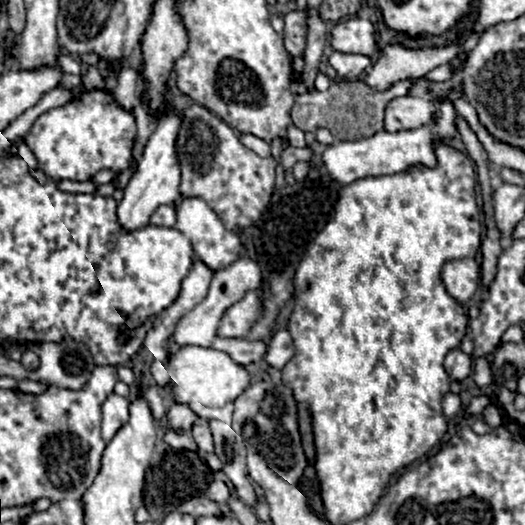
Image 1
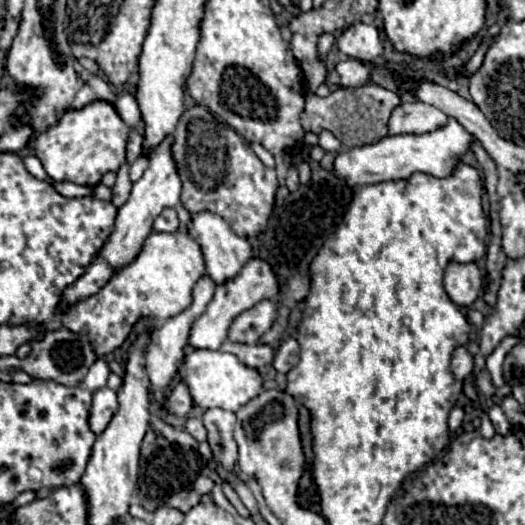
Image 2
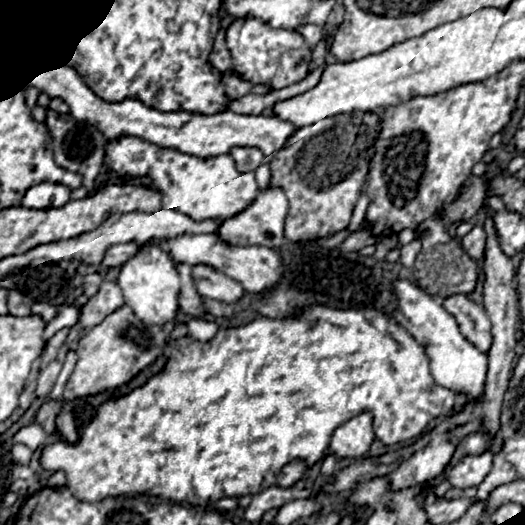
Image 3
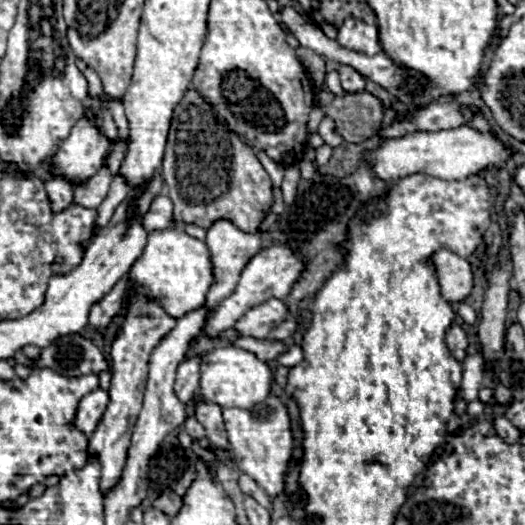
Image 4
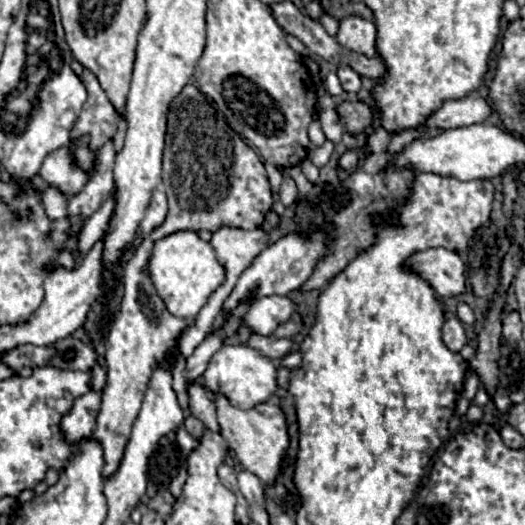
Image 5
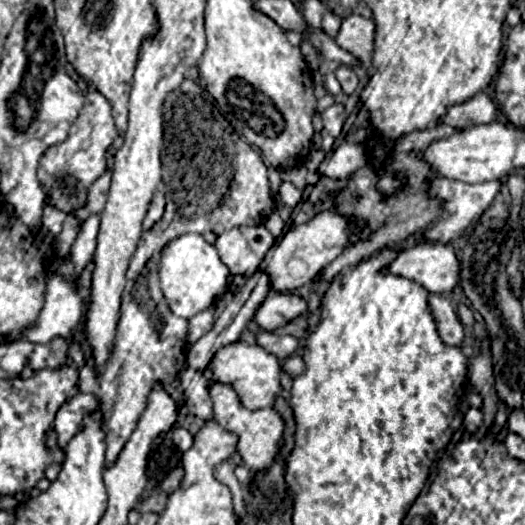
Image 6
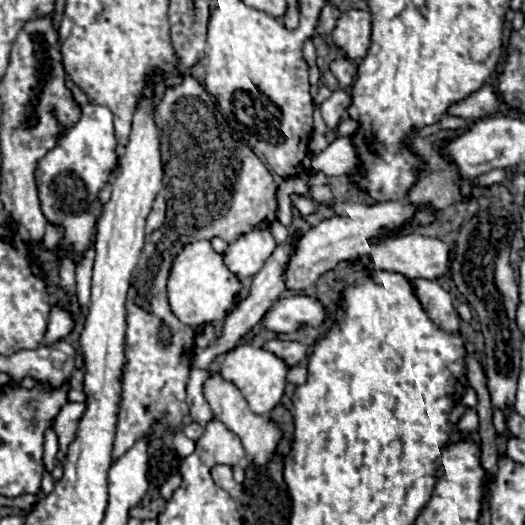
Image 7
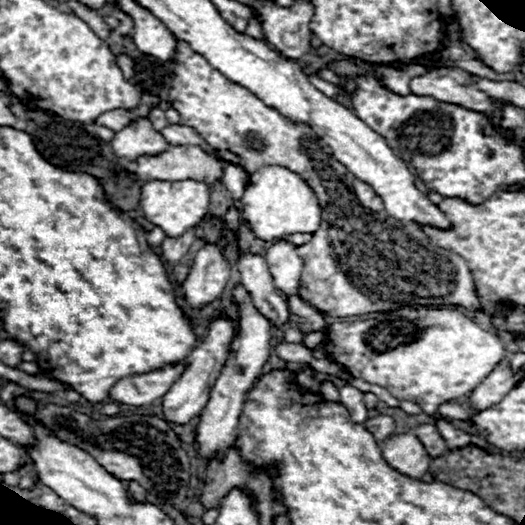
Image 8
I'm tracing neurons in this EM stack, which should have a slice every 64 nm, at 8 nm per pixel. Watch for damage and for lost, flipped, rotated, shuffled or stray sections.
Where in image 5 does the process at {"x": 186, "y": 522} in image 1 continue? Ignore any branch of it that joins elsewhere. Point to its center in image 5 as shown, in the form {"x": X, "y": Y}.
{"x": 153, "y": 524}

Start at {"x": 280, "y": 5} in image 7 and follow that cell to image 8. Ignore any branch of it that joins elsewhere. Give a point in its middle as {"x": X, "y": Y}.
{"x": 499, "y": 382}

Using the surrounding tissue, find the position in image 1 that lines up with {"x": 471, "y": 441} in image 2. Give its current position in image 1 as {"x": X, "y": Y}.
{"x": 466, "y": 435}

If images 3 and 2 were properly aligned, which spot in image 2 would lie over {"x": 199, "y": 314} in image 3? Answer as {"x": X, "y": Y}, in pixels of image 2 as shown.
{"x": 275, "y": 350}

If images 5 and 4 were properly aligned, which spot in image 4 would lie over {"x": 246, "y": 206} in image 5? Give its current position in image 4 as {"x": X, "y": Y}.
{"x": 246, "y": 206}

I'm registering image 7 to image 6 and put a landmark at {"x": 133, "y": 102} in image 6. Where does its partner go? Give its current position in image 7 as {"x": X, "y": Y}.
{"x": 136, "y": 109}

